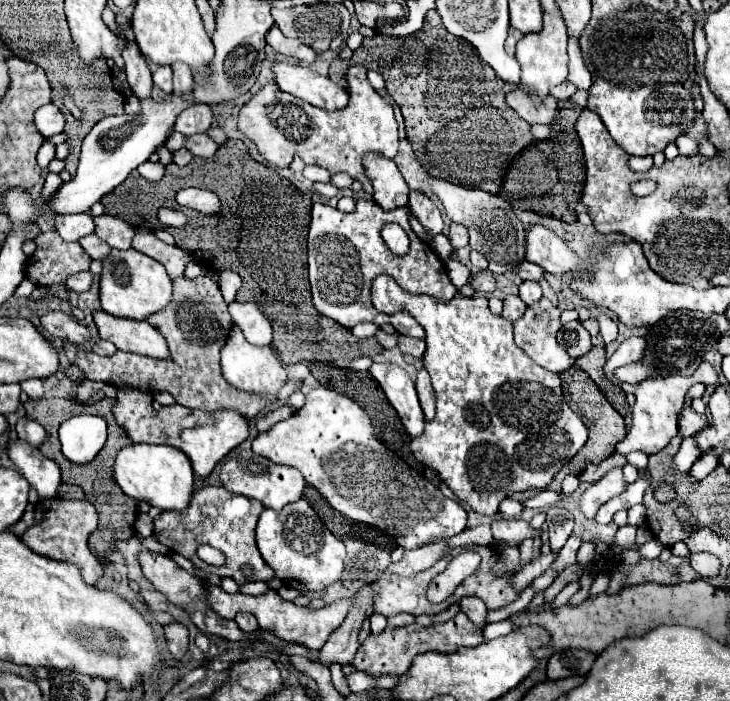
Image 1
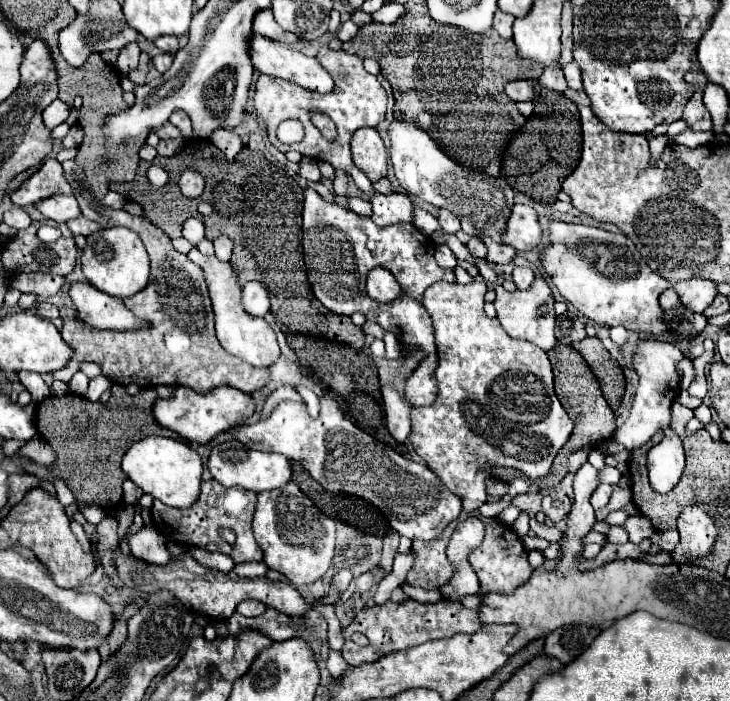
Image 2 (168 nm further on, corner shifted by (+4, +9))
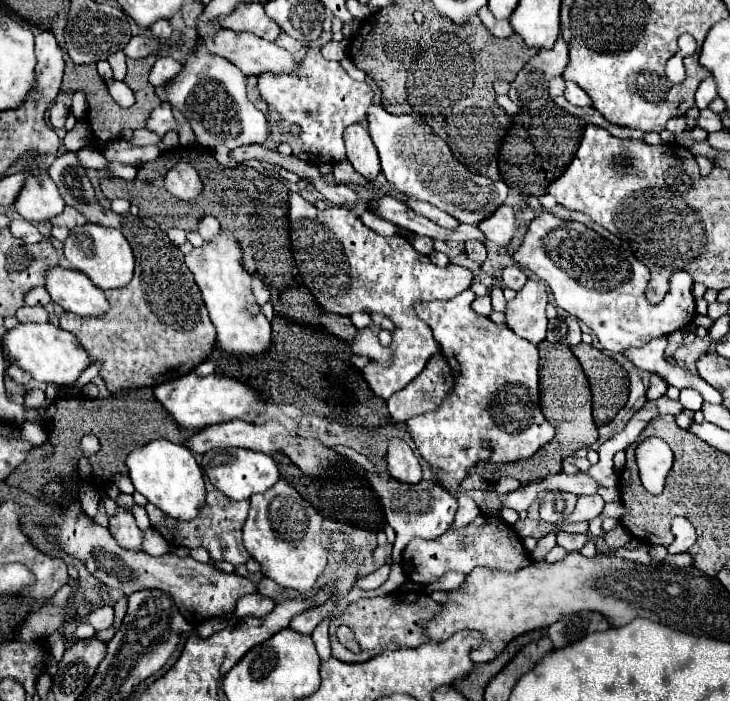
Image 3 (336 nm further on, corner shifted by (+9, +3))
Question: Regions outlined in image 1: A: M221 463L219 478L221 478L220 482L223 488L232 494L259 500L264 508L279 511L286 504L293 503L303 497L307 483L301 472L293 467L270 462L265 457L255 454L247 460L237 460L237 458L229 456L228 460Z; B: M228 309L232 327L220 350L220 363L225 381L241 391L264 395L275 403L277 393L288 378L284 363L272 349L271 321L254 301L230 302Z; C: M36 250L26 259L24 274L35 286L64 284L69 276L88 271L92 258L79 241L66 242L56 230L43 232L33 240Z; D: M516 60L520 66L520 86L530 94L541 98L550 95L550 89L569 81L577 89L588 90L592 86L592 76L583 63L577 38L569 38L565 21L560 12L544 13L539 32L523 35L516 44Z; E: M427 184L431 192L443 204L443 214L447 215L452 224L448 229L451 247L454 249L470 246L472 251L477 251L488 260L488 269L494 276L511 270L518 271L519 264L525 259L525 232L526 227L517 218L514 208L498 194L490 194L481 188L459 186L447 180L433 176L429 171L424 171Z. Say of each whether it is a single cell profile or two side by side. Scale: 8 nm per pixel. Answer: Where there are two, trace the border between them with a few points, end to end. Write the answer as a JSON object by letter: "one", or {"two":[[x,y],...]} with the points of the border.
{"A":"one","B":{"two":[[232,323],[240,329],[242,334],[251,343],[255,345],[271,345]]},"C":"one","D":{"two":[[569,38],[567,40],[567,80]]},"E":{"two":[[452,223],[460,223],[467,230],[468,244]]}}

